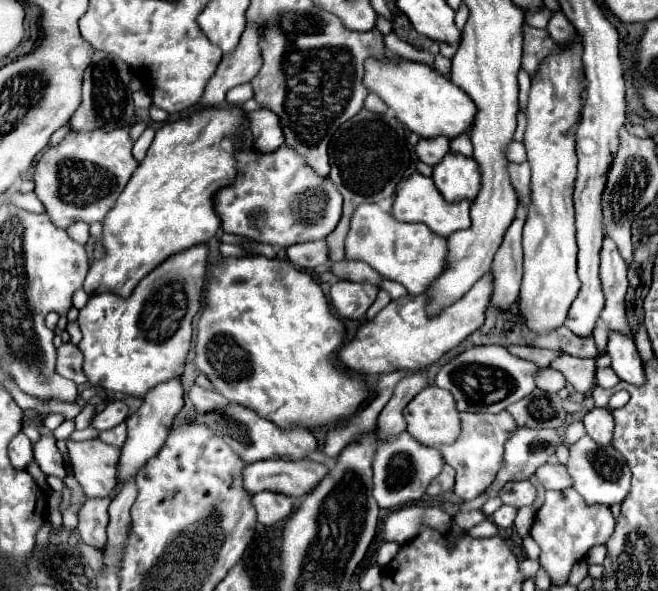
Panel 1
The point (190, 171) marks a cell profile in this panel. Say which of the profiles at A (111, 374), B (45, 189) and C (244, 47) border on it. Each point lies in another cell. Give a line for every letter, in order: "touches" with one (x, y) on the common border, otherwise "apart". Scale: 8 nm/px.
A: touches (146, 274)
B: touches (119, 193)
C: touches (209, 107)

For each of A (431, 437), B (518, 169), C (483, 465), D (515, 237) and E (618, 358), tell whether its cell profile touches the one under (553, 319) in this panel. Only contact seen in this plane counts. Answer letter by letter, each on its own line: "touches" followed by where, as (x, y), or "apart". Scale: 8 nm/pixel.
A: apart
B: touches (528, 182)
C: apart
D: touches (522, 252)
E: apart

